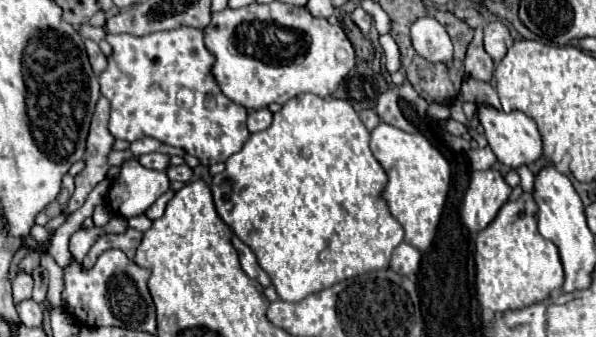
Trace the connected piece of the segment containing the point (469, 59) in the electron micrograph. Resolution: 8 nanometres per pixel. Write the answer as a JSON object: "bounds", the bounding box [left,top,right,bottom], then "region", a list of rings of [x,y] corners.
{"bounds":[465,27,493,81],"region":[[[483,27],[475,29],[475,37],[469,43],[467,57],[465,57],[465,72],[473,79],[479,81],[491,81],[493,75],[493,61],[483,51]]]}

